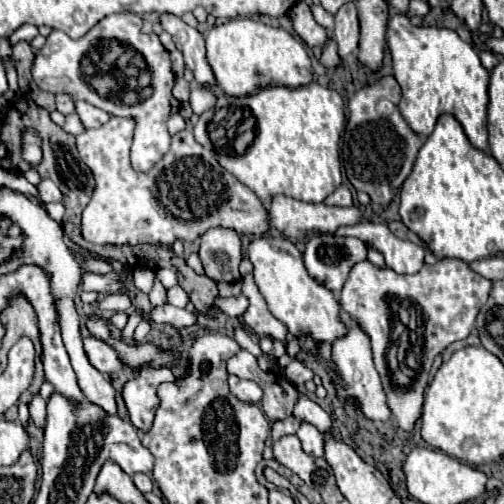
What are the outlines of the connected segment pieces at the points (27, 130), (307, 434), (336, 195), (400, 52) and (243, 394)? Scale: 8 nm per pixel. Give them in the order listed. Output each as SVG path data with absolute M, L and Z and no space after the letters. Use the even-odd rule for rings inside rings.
M24 127L20 149L22 149L22 159L30 167L36 167L42 161L42 141L40 141L38 131L34 131L32 127Z
M302 423L296 435L302 441L302 447L308 455L312 455L312 457L322 457L324 455L324 435L314 425Z
M340 185L334 193L330 193L324 201L326 205L336 205L336 207L350 207L352 205L352 195L346 185Z
M392 15L388 21L388 49L392 53L392 69L394 79L398 81L402 89L400 97L400 113L406 119L406 123L412 127L412 131L420 137L428 137L436 125L436 119L442 113L454 115L462 127L466 137L476 149L488 149L488 131L486 131L486 115L488 115L488 79L490 73L480 65L478 53L464 43L452 29L436 27L436 25L412 25L408 17L404 15Z
M230 375L230 377L228 377L228 383L230 383L230 391L232 391L240 401L260 403L260 399L262 399L262 389L258 387L258 383L248 381L248 379L240 379L240 377L236 377L236 375Z

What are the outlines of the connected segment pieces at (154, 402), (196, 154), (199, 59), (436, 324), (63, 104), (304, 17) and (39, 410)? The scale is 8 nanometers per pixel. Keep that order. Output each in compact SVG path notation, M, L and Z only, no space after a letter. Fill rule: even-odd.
M144 367L136 379L130 379L124 387L124 401L130 413L130 421L136 429L150 431L154 415L158 409L158 385L174 383L174 373L170 369L150 369Z
M112 117L108 123L104 123L98 129L86 129L82 135L76 137L78 143L78 153L80 159L86 163L86 167L92 171L96 187L92 193L90 203L86 205L82 213L82 235L90 243L98 245L138 245L138 243L148 243L148 245L172 245L176 239L180 241L194 241L202 237L208 229L212 227L228 227L238 231L240 235L264 235L270 229L270 217L266 215L266 207L258 197L244 187L232 173L224 171L214 155L206 151L192 135L190 129L184 129L172 137L172 147L170 153L164 157L164 161L158 161L150 171L134 171L130 165L130 143L132 143L132 133L134 133L134 119L124 119L124 117ZM192 157L192 161L186 165L188 175L164 175L168 167L172 167L178 159Z
M164 13L160 15L160 25L166 33L172 35L178 51L184 55L186 67L194 71L194 79L198 83L216 83L212 69L206 61L206 47L204 37L198 33L198 29L186 25L180 17Z
M440 259L434 265L424 265L414 275L400 275L390 269L378 269L370 261L362 261L352 267L350 277L340 293L340 305L342 305L342 311L348 313L354 321L358 321L362 331L370 337L374 365L380 375L382 389L386 393L392 419L400 429L408 433L414 429L416 421L420 419L424 391L428 387L428 377L430 377L430 367L434 357L440 351L444 351L450 343L466 339L470 335L474 327L474 319L490 295L490 287L492 283L488 279L474 273L468 267L468 263L460 259ZM394 319L396 319L396 341L390 341L394 331Z
M56 95L56 109L64 115L74 113L74 101L70 99L70 95Z
M298 1L294 5L294 31L300 35L302 41L306 41L306 45L310 47L322 47L328 39L326 29L320 27L310 11L310 5L304 1Z
M36 395L32 399L32 403L30 403L30 417L32 417L36 427L44 429L44 423L46 423L46 401L40 395Z

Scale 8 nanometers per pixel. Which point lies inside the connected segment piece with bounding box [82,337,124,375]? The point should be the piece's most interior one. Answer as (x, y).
(105, 359)

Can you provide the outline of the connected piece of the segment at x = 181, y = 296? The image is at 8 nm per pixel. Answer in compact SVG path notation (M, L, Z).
M176 285L176 287L168 289L168 303L170 303L170 305L186 307L186 303L188 303L188 301L190 301L190 299L188 299L188 293L186 293L180 285Z

